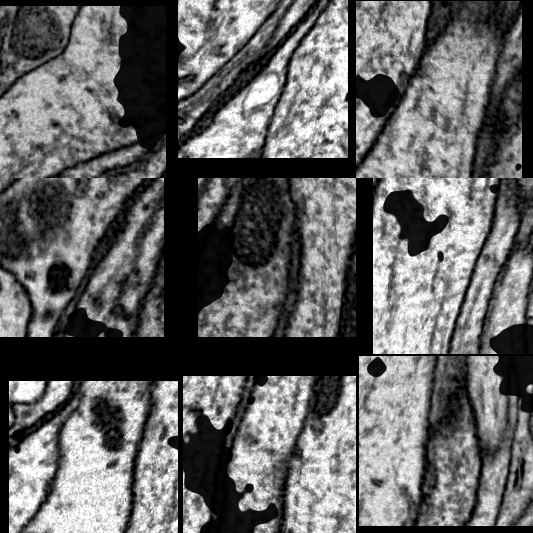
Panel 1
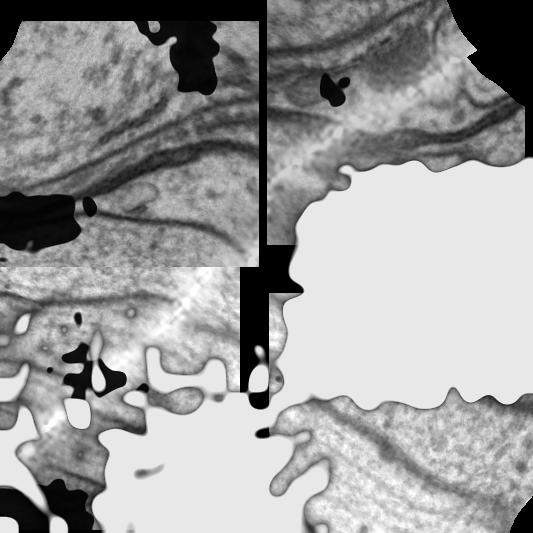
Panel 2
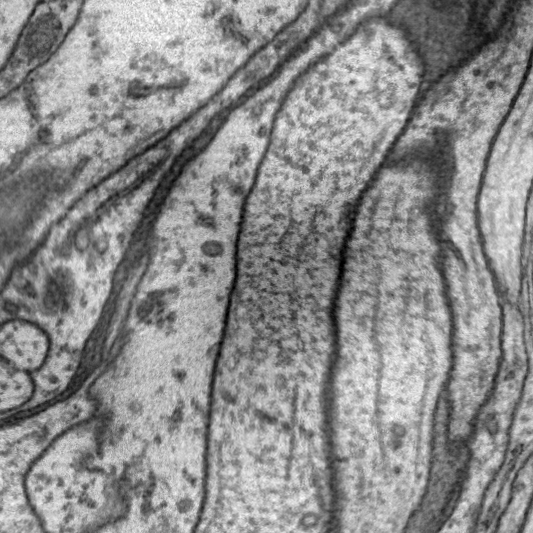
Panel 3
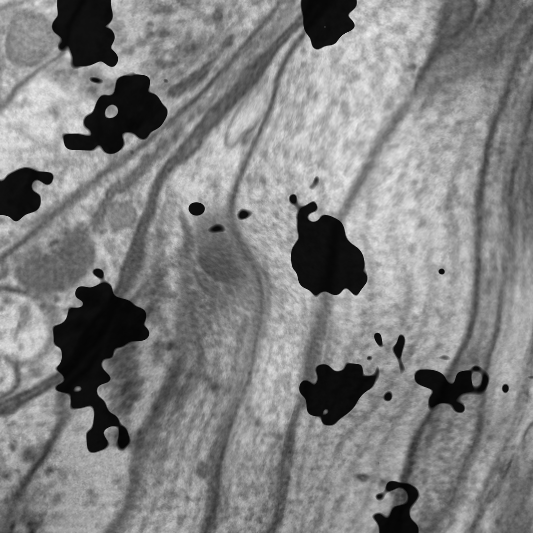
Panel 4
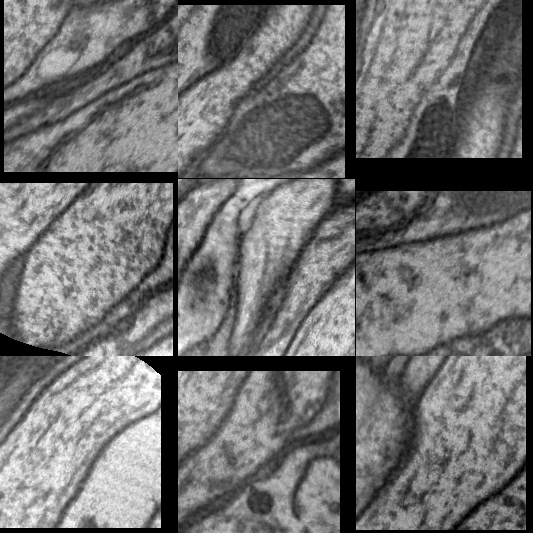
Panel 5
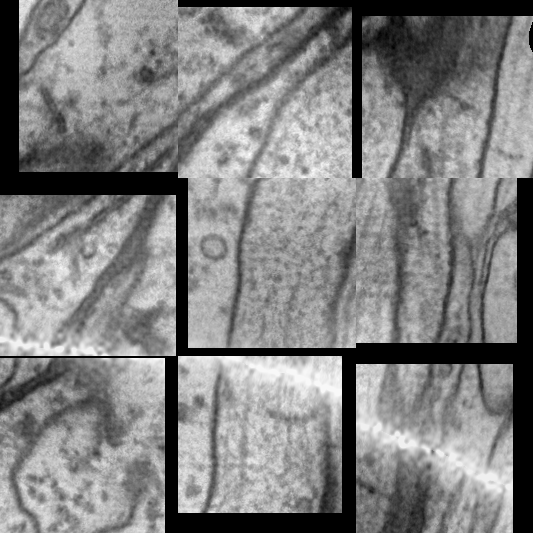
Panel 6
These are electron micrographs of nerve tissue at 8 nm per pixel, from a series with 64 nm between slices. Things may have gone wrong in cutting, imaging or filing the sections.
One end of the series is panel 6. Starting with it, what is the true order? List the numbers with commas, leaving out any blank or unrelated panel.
6, 3, 2, 4, 1, 5

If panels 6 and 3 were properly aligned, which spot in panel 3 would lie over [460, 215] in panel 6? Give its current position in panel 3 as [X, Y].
[492, 229]

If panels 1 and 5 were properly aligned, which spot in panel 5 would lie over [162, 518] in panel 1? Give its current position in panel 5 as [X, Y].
[82, 420]

